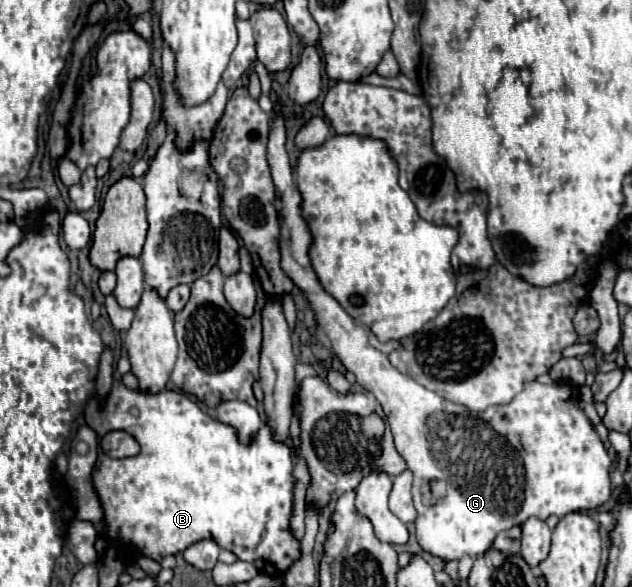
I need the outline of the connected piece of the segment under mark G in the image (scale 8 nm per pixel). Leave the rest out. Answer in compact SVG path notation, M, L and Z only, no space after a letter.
M274 106L276 120L270 130L268 142L268 160L272 168L274 186L282 196L282 230L280 230L280 252L282 252L282 268L292 278L292 282L306 292L306 298L316 312L318 326L328 334L334 352L342 360L348 372L352 372L360 386L376 396L380 406L384 408L386 420L392 428L396 450L406 460L408 470L414 472L414 506L416 506L416 540L422 550L438 556L442 560L460 560L464 556L478 558L482 556L494 542L496 534L508 530L512 526L524 524L530 516L546 520L550 514L564 516L576 510L594 510L608 502L612 494L610 484L610 466L612 460L600 442L590 420L578 410L578 390L570 384L546 386L540 382L528 382L526 388L504 406L490 406L484 412L470 412L466 406L454 404L450 400L442 400L436 392L420 386L408 374L398 372L386 354L378 352L368 344L366 328L356 326L354 320L344 312L344 308L320 286L308 250L312 244L312 234L300 214L300 192L294 188L292 168L288 162L288 154L284 150L286 130L280 106Z

